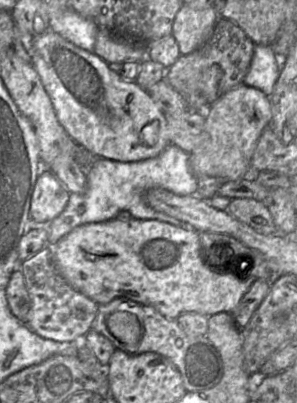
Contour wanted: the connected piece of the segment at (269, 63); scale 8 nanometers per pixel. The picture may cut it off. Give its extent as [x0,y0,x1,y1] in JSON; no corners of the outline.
[243,44,281,96]

